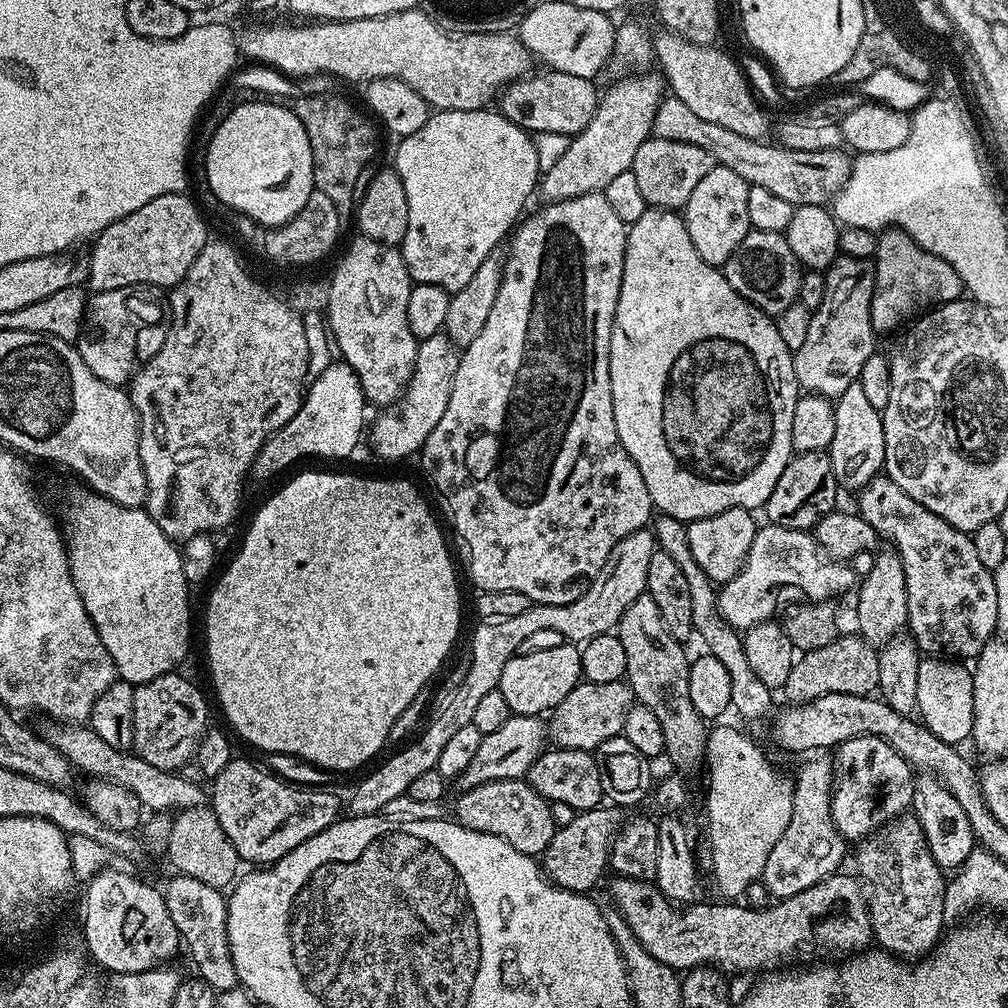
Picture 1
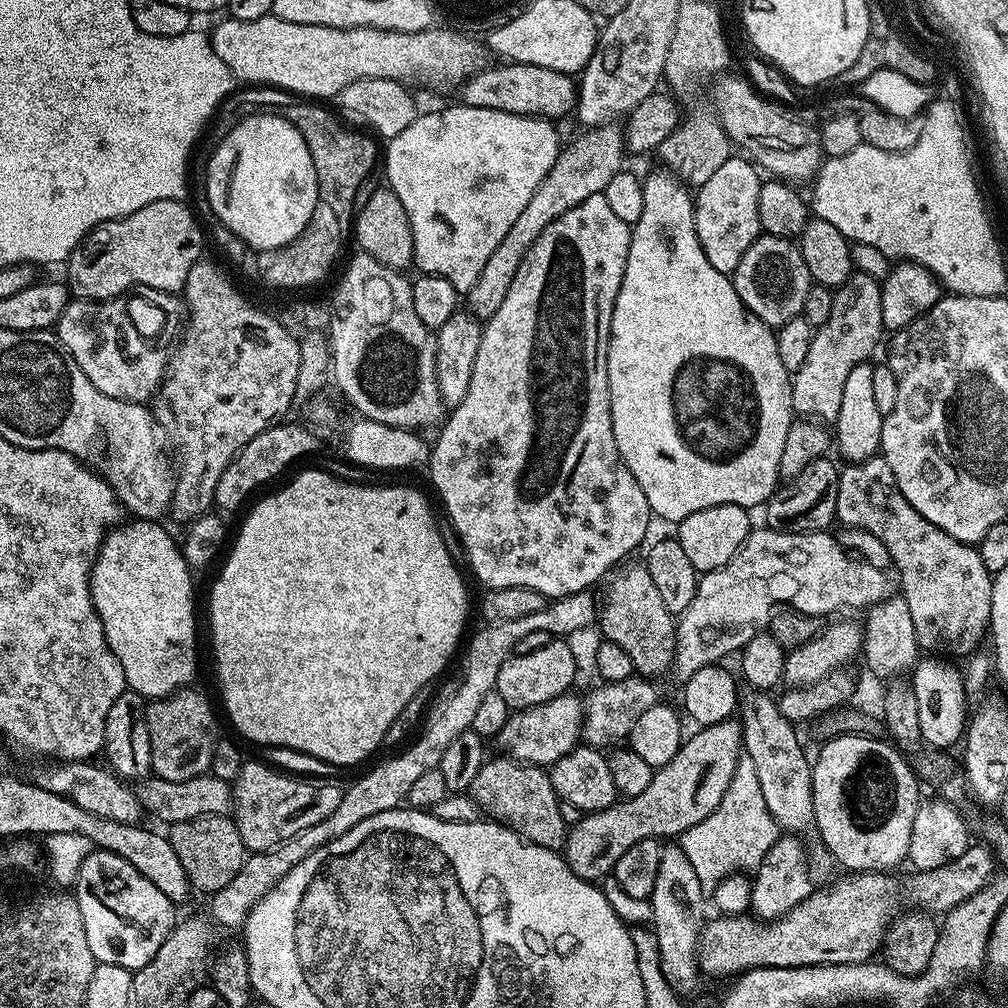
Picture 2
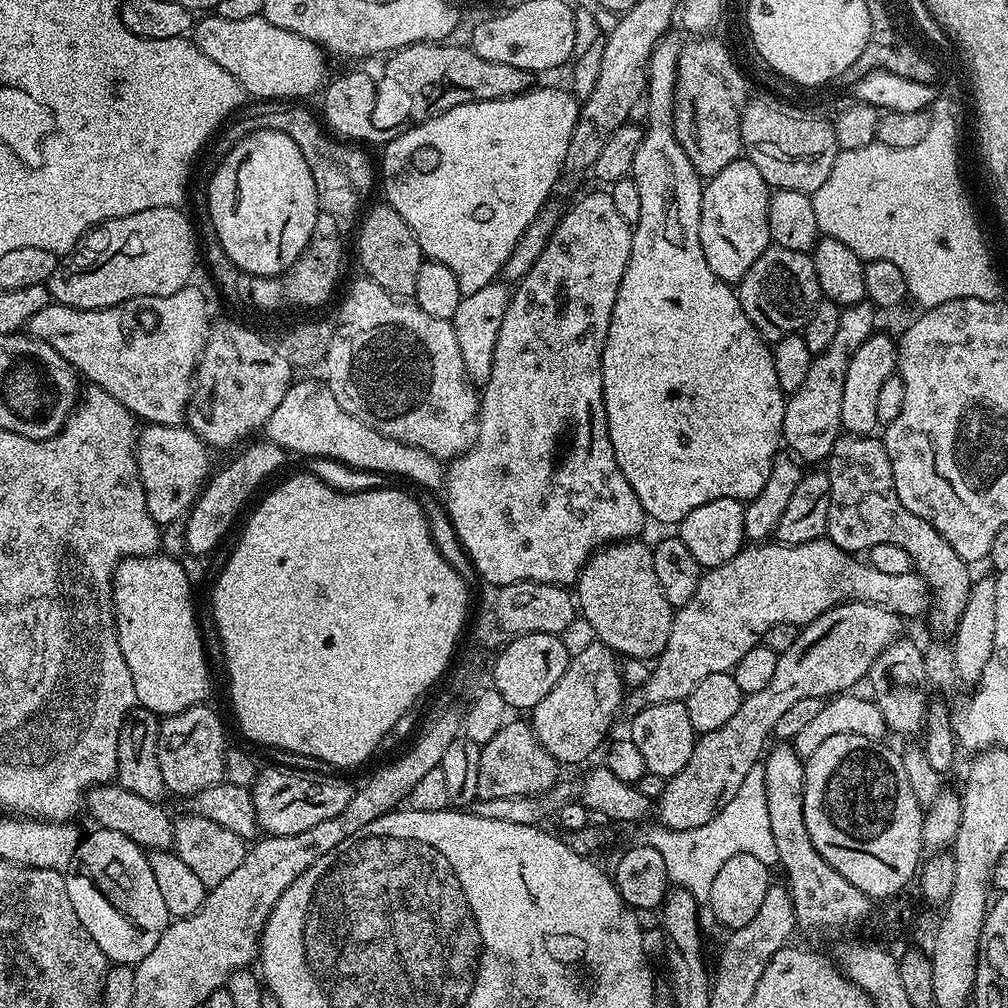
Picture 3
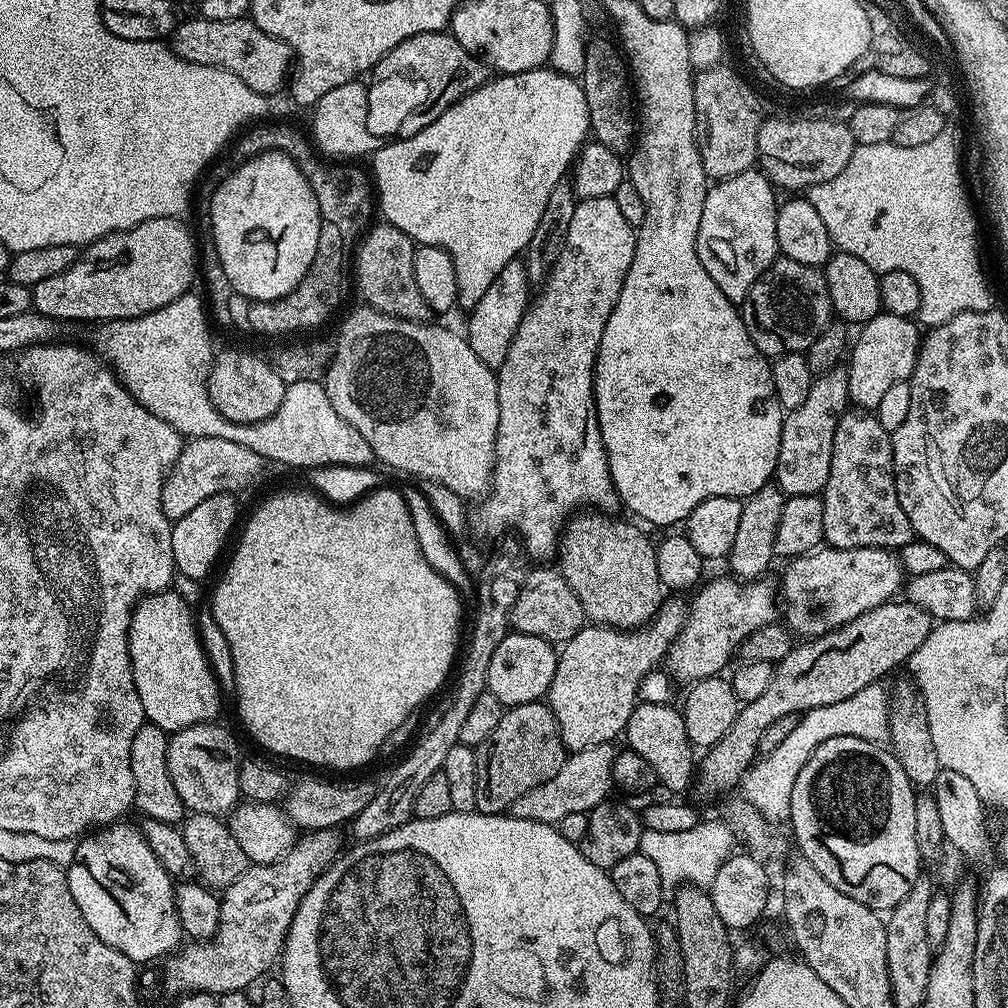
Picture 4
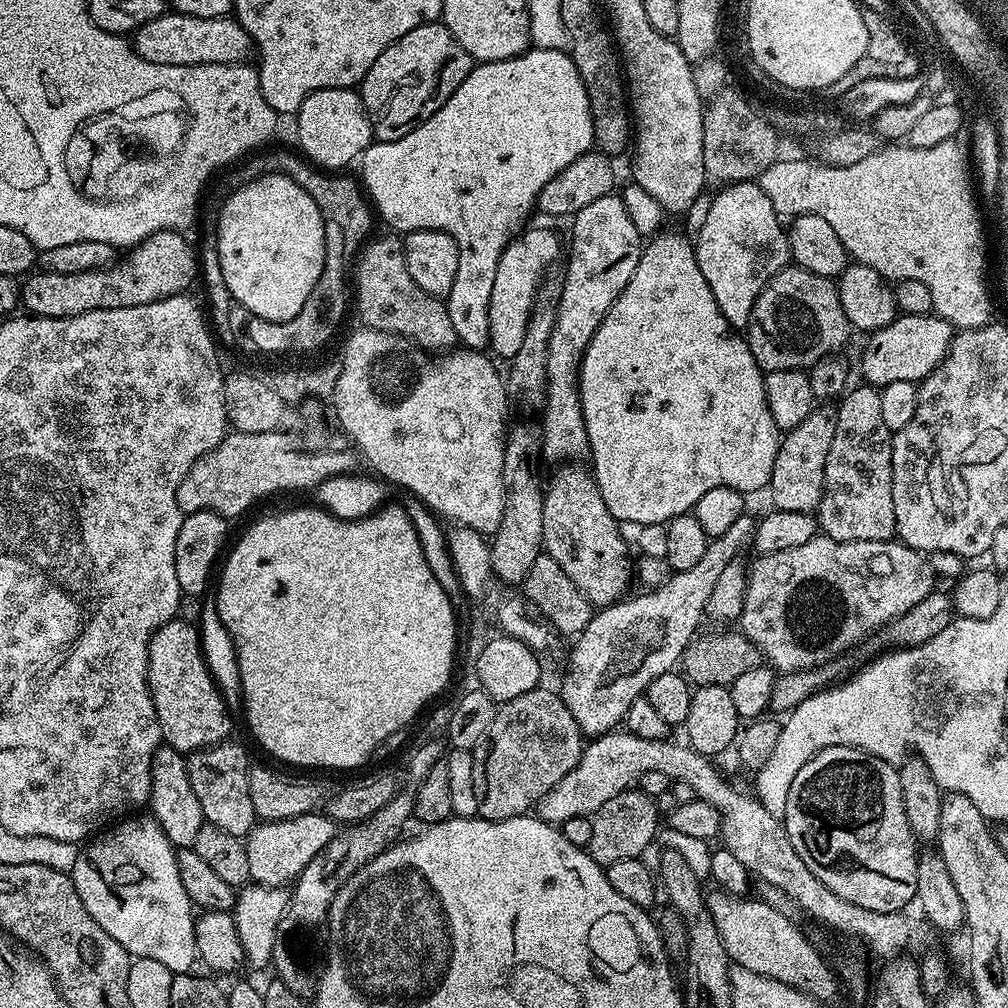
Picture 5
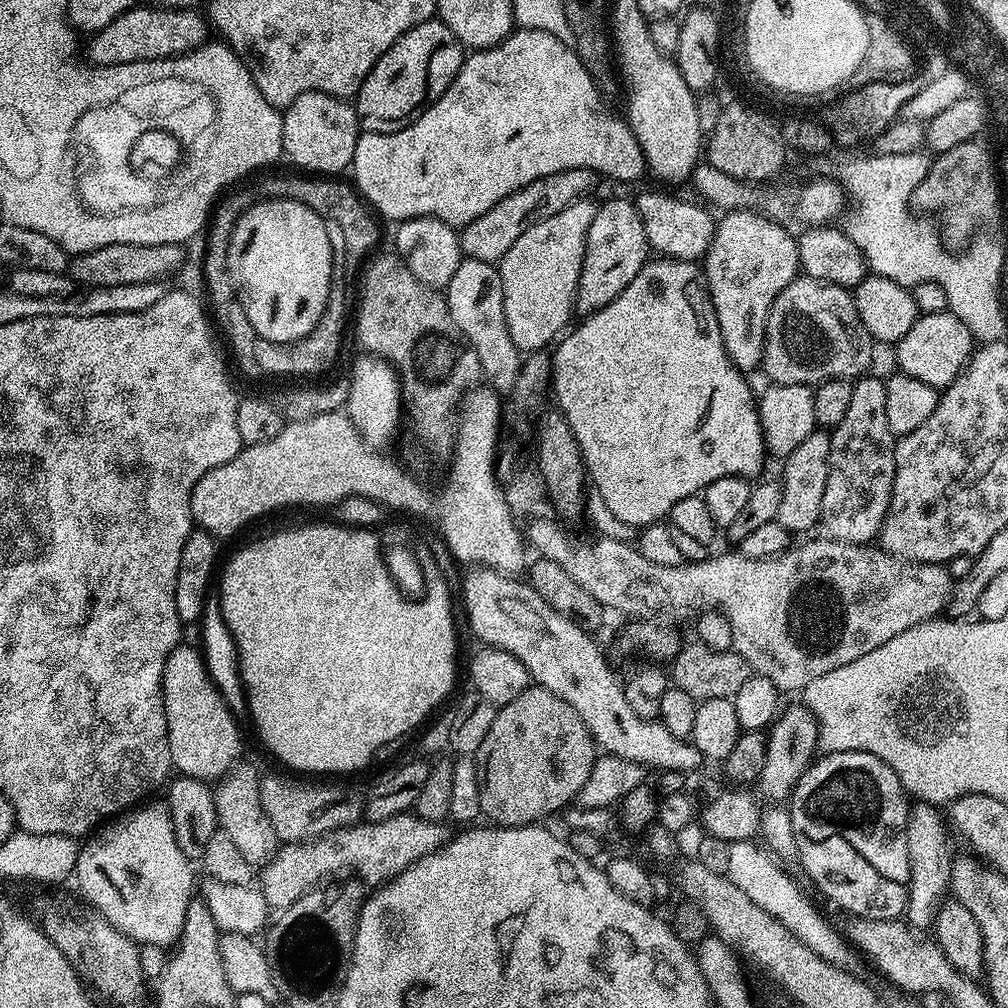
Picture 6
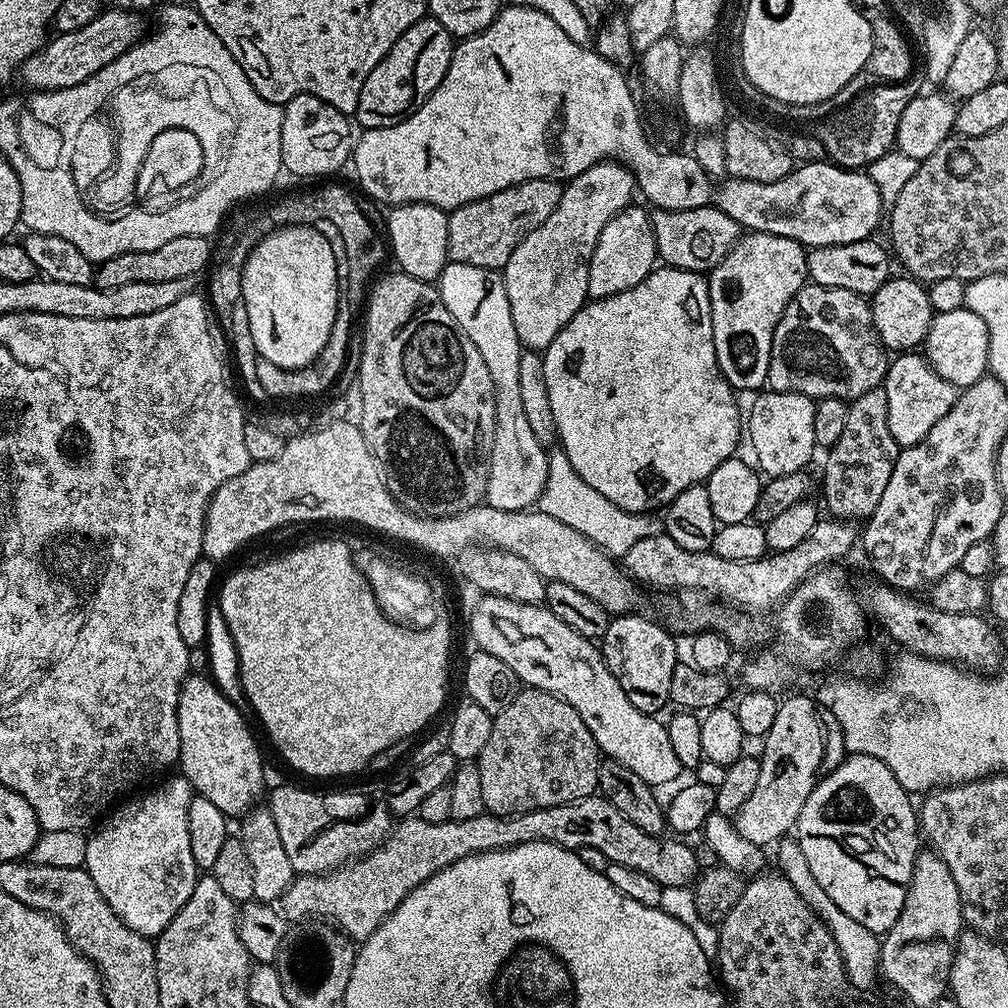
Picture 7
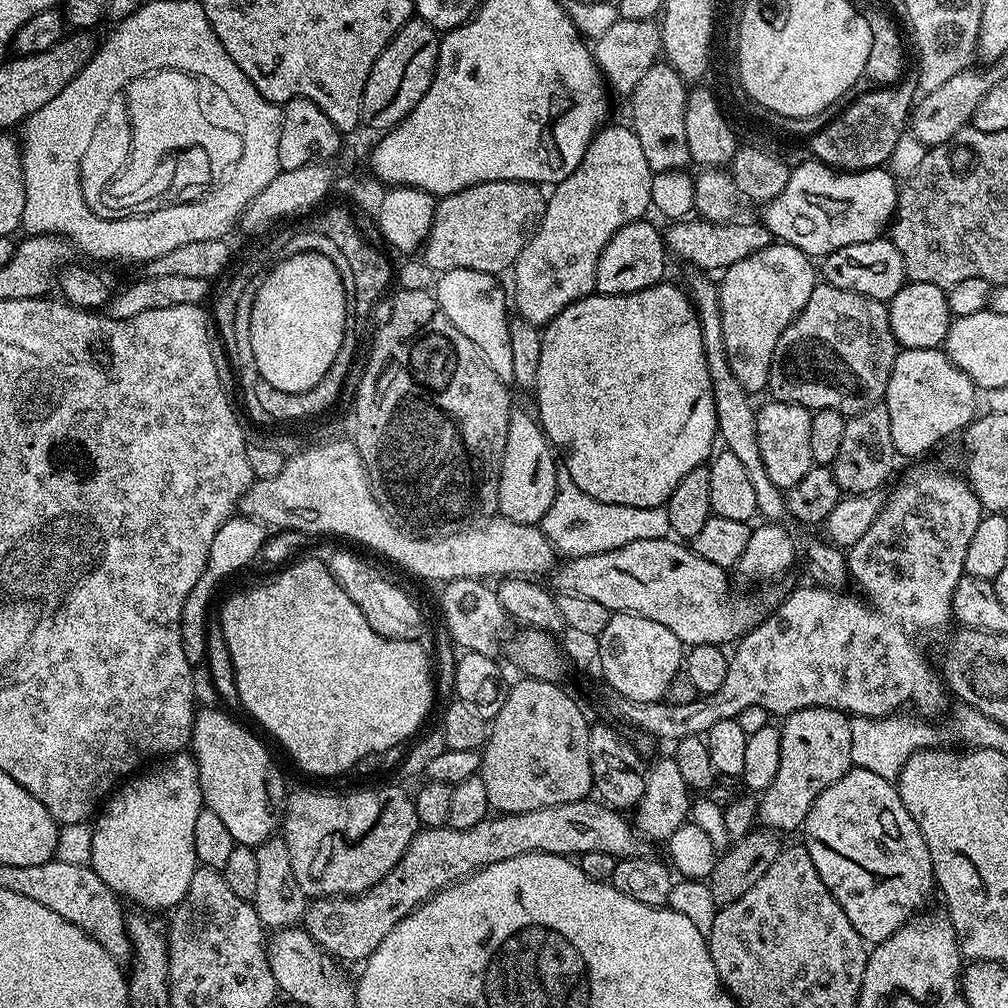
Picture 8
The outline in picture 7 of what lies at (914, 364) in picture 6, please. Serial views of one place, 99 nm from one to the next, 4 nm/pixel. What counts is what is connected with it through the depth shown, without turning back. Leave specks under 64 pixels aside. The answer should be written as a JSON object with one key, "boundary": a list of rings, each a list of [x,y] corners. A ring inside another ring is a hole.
{"boundary":[[[962,307],[933,315],[928,336],[922,345],[922,355],[938,375],[946,378],[946,382],[953,384],[957,390],[963,390],[981,380],[989,371],[989,347],[986,322],[982,322],[982,318],[969,308]]]}

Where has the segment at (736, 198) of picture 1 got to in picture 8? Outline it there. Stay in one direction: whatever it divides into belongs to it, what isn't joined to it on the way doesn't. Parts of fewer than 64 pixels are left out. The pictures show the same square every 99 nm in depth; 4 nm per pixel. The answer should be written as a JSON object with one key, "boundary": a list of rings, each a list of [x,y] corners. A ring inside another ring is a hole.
{"boundary":[[[783,242],[767,244],[762,250],[742,258],[742,262],[734,262],[723,269],[719,277],[720,313],[722,314],[722,338],[726,342],[726,354],[730,370],[734,370],[734,378],[742,382],[742,386],[750,394],[764,392],[770,378],[770,362],[774,358],[774,350],[778,346],[778,338],[790,326],[794,317],[803,310],[810,294],[818,283],[818,268],[813,257],[802,250]]]}

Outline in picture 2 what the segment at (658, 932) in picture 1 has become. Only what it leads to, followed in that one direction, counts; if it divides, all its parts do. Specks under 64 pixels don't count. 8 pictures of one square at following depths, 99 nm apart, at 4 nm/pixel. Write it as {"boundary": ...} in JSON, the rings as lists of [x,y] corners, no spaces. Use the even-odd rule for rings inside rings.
{"boundary":[[[973,843],[954,862],[938,866],[938,870],[925,872],[913,871],[912,876],[895,880],[895,875],[888,872],[857,872],[844,874],[844,877],[833,879],[821,890],[814,890],[794,910],[782,914],[777,920],[761,920],[752,914],[717,915],[717,920],[709,919],[700,933],[698,959],[700,970],[705,977],[728,976],[735,978],[741,972],[766,966],[822,966],[823,964],[866,964],[872,956],[881,951],[884,936],[897,915],[896,904],[905,900],[908,906],[915,906],[929,914],[947,914],[954,906],[961,904],[978,890],[982,890],[997,875],[998,861],[991,848],[983,843]]]}

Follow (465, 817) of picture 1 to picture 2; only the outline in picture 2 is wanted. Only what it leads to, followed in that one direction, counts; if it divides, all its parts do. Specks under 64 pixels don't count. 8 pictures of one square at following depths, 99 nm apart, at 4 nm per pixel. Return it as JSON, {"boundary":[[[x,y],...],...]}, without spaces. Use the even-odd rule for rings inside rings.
{"boundary":[[[500,754],[497,757],[497,760],[485,759],[478,774],[474,774],[474,782],[470,782],[467,791],[472,801],[487,819],[511,828],[523,840],[543,848],[563,849],[568,839],[569,825],[562,818],[561,799],[556,795],[551,775],[543,767],[522,764],[507,755]]]}

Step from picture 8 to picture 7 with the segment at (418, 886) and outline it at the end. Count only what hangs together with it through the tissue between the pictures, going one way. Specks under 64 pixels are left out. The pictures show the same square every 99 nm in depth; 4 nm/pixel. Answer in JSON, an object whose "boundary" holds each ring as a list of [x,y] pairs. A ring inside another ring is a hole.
{"boundary":[[[597,794],[581,800],[569,800],[567,804],[520,812],[516,816],[485,814],[478,818],[450,819],[446,822],[426,822],[419,818],[401,819],[389,832],[388,839],[368,855],[318,876],[297,875],[293,879],[292,885],[280,895],[278,908],[285,921],[303,922],[309,918],[323,918],[335,924],[352,941],[363,942],[370,938],[370,934],[374,934],[374,930],[378,930],[378,926],[399,906],[402,898],[406,898],[406,894],[410,894],[410,890],[414,890],[422,882],[426,882],[426,878],[438,874],[438,870],[442,870],[470,854],[493,852],[499,848],[509,848],[522,842],[538,842],[539,840],[573,850],[578,850],[582,846],[602,850],[602,854],[606,854],[609,864],[630,866],[630,870],[642,870],[642,874],[654,878],[654,882],[658,882],[661,888],[666,886],[689,887],[698,875],[698,867],[696,868],[698,852],[696,854],[688,842],[680,838],[673,838],[668,834],[655,836],[646,834],[646,830],[638,830],[638,826],[634,826],[634,822],[630,822],[630,818],[626,818],[626,814],[622,814],[622,810],[615,808],[607,796]]]}

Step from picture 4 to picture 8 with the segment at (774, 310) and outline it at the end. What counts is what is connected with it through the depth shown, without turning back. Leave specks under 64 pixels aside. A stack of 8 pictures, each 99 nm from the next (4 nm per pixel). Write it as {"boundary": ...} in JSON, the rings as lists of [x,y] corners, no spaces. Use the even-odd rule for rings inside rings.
{"boundary":[[[820,282],[803,310],[794,317],[790,326],[786,326],[782,338],[778,338],[778,346],[770,362],[767,391],[771,399],[797,404],[809,410],[838,410],[846,418],[856,416],[883,401],[897,351],[885,301],[872,300],[869,296],[859,296],[850,290],[838,290]]]}

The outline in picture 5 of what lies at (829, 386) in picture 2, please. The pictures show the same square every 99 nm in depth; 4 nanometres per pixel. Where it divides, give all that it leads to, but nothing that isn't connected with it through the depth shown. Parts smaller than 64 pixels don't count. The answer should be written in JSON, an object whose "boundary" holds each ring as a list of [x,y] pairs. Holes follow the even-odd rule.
{"boundary":[[[832,406],[813,407],[810,414],[798,426],[783,433],[778,454],[774,458],[770,493],[775,511],[815,513],[820,506],[824,493],[824,475],[826,474],[826,454],[830,454],[830,442],[834,442],[836,409]]]}

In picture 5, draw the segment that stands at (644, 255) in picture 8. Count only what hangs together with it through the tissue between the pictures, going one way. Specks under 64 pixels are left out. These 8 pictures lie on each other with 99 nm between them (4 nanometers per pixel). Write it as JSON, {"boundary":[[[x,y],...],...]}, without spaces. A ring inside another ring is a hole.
{"boundary":[[[613,194],[606,198],[598,198],[598,202],[590,202],[590,206],[578,210],[576,215],[571,217],[570,224],[572,224],[572,245],[569,248],[567,245],[566,248],[568,269],[562,273],[564,282],[562,298],[548,343],[548,394],[542,409],[544,429],[542,456],[545,461],[556,460],[555,462],[576,462],[589,455],[588,434],[580,401],[580,363],[586,346],[590,346],[590,338],[594,338],[610,306],[614,306],[618,294],[626,290],[626,282],[630,282],[642,251],[642,237],[638,234],[638,230],[634,230],[634,222],[630,222],[630,214],[626,214],[626,206],[621,202],[619,195]]]}

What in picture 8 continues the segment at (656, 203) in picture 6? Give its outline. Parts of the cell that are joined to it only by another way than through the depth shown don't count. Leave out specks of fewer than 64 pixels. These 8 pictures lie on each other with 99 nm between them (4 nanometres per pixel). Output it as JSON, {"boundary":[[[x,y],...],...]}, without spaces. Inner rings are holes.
{"boundary":[[[685,218],[667,225],[663,229],[664,246],[680,260],[693,264],[693,269],[703,270],[705,273],[715,273],[731,266],[734,262],[742,262],[750,254],[762,250],[767,244],[773,243],[774,237],[768,227],[762,222],[756,224],[740,224],[729,222],[726,224],[712,224],[709,220],[699,218]]]}

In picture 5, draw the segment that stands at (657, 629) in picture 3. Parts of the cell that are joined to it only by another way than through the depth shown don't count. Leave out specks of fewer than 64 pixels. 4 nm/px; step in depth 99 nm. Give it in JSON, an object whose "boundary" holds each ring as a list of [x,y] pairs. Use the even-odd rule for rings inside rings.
{"boundary":[[[564,462],[559,465],[560,468],[552,476],[552,481],[547,481],[544,489],[544,505],[542,506],[542,538],[544,539],[544,552],[554,558],[554,562],[558,562],[558,566],[562,566],[563,572],[568,575],[570,582],[574,582],[574,586],[578,586],[578,590],[582,590],[586,594],[586,598],[593,606],[607,606],[609,604],[619,604],[621,600],[629,595],[628,587],[631,586],[632,580],[634,584],[634,560],[628,557],[628,544],[624,541],[624,536],[620,533],[622,529],[621,521],[614,518],[614,514],[610,514],[610,510],[606,510],[606,502],[602,502],[602,494],[596,485],[596,478],[592,475],[587,467],[583,468],[580,462]]]}

